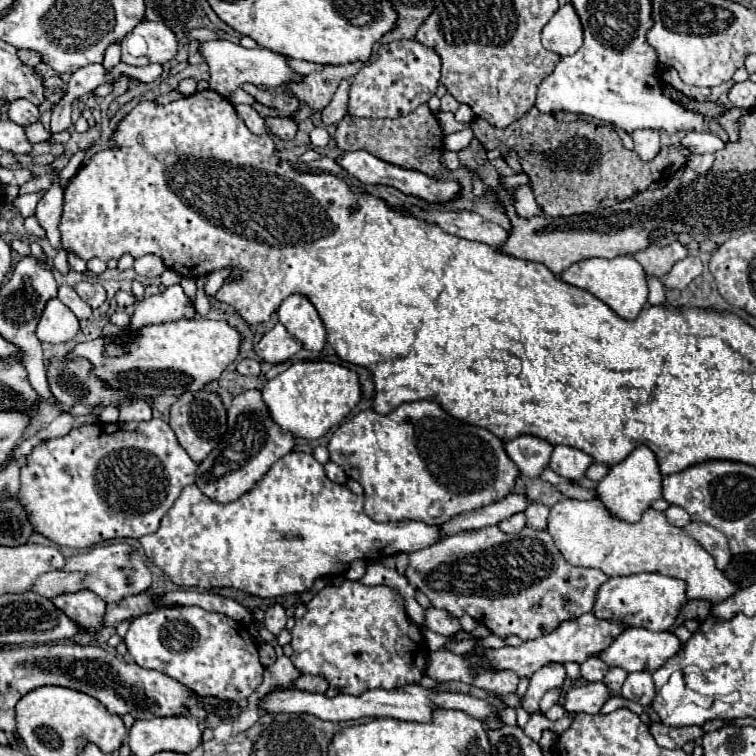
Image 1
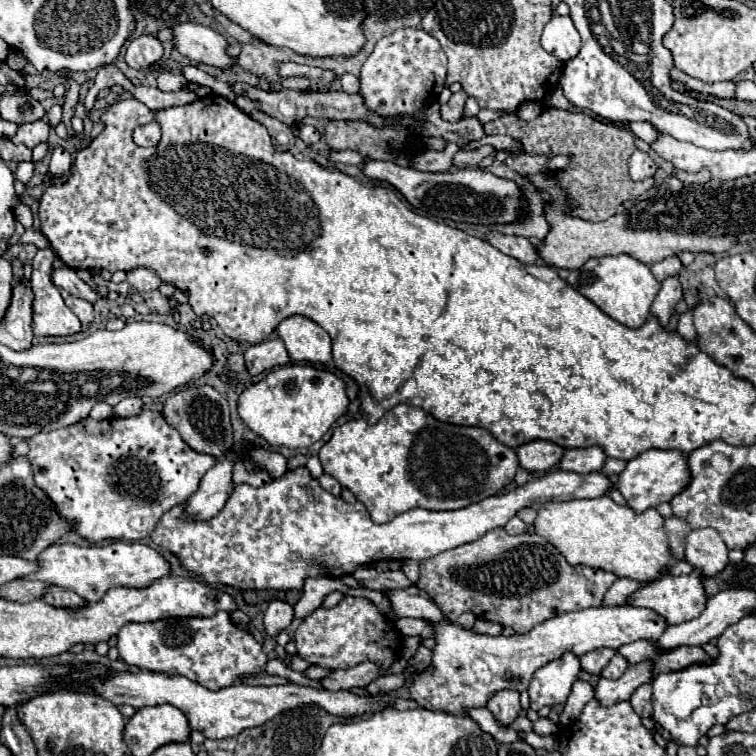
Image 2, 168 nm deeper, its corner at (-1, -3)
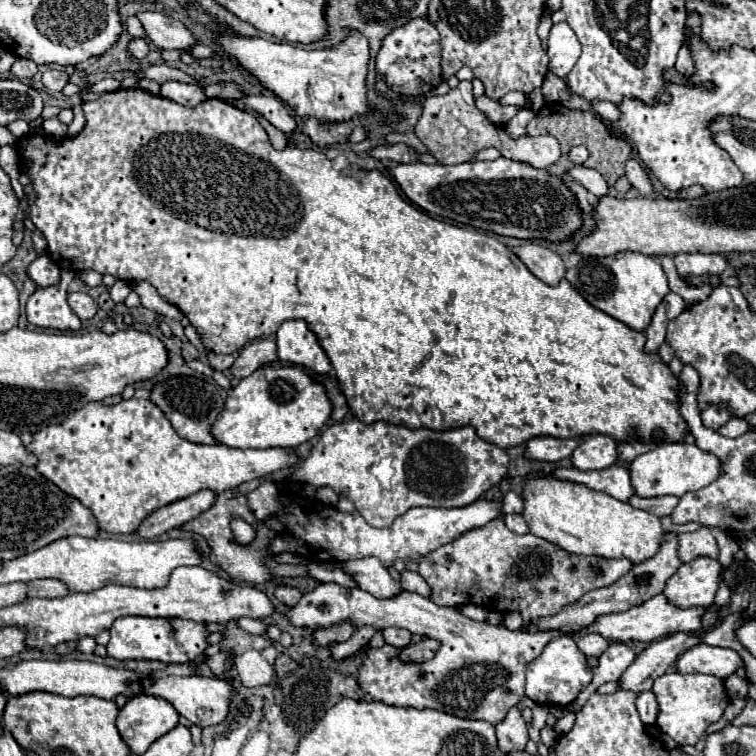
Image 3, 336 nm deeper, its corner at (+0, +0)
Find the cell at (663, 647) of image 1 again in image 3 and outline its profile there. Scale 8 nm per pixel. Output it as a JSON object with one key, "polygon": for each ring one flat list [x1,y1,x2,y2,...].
{"polygon":[[698,643,690,647,676,661,678,673,706,673,706,675,716,675,716,677,728,677,738,667,742,667,742,661,736,651,712,647,706,643]]}

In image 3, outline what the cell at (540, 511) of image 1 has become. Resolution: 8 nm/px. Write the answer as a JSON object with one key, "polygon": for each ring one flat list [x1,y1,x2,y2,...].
{"polygon":[[508,491,504,495,504,507,502,509,504,509,504,513,522,513,524,511,524,501,514,491]]}

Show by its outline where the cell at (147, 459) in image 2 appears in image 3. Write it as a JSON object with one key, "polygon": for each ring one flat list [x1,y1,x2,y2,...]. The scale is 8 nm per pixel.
{"polygon":[[128,399,112,407,90,403,78,413,72,413,62,425,50,425,38,431,26,449,38,459,36,471,86,505,96,517,98,527,108,533,136,533,142,519,154,509,194,495,200,489,222,493,296,463,296,455,288,449,232,449,226,445,190,443,178,437,164,413,148,399]]}

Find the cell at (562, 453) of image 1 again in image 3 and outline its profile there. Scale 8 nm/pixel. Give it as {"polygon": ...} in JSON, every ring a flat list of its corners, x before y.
{"polygon":[[586,435,572,453,572,465,580,471,606,469,616,463,616,441,608,435]]}

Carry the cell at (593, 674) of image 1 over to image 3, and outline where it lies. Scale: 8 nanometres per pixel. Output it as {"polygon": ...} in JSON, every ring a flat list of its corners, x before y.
{"polygon":[[590,633,586,637,578,637,576,639,576,645,578,649,586,655,586,657,600,657,606,649,608,649,608,641,596,633]]}

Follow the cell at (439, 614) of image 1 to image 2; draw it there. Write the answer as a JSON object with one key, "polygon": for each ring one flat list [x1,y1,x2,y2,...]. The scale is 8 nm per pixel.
{"polygon":[[409,586,409,588,397,588,397,590,381,590,389,602,391,608,395,612,397,618,423,618,429,622,439,622,443,620,443,612,435,606,435,602,427,596,427,592,423,592,417,586]]}

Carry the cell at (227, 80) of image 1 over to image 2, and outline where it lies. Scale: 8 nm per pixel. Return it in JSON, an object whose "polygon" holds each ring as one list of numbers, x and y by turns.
{"polygon":[[185,22,173,26,171,32,175,50,179,50,181,56,187,56,197,64,209,64,217,68,227,68,233,64,231,56,227,56,225,52,227,40,215,30,201,24]]}

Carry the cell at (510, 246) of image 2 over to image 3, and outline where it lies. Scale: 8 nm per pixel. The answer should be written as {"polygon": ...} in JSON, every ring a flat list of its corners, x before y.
{"polygon":[[526,241,524,245,514,247,514,255,538,279,542,279,548,285,556,285,564,277,564,273,566,273,566,267,564,267,560,255,554,253,554,251,550,251,550,249,546,249,546,247,536,245,534,241]]}

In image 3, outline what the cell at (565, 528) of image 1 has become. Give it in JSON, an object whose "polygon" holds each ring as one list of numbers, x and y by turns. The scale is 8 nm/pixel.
{"polygon":[[532,475,524,483,524,513,530,533,542,537,574,555,596,555,604,559,628,559,632,565,644,563,658,553,662,543,660,517,634,509,606,493,558,481,546,475]]}

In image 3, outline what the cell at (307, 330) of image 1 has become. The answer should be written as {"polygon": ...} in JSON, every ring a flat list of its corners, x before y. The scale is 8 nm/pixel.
{"polygon":[[302,319,284,321,276,333,276,345,280,361,312,369,314,373,328,373,332,369,316,333]]}

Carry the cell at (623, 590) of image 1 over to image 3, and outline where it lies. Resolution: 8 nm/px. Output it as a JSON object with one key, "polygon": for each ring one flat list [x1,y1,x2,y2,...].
{"polygon":[[698,557,680,565,680,569,668,579,662,593,668,603,680,609,710,607,714,603,718,581,720,563,710,557]]}

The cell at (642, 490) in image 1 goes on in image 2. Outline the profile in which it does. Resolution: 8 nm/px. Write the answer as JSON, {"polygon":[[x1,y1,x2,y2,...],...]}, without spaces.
{"polygon":[[647,450,633,458,627,468,619,474,617,490,623,494,627,504,635,512,645,512,647,508,655,508,661,502,669,502,691,482,691,472,687,464,687,454,681,450]]}

